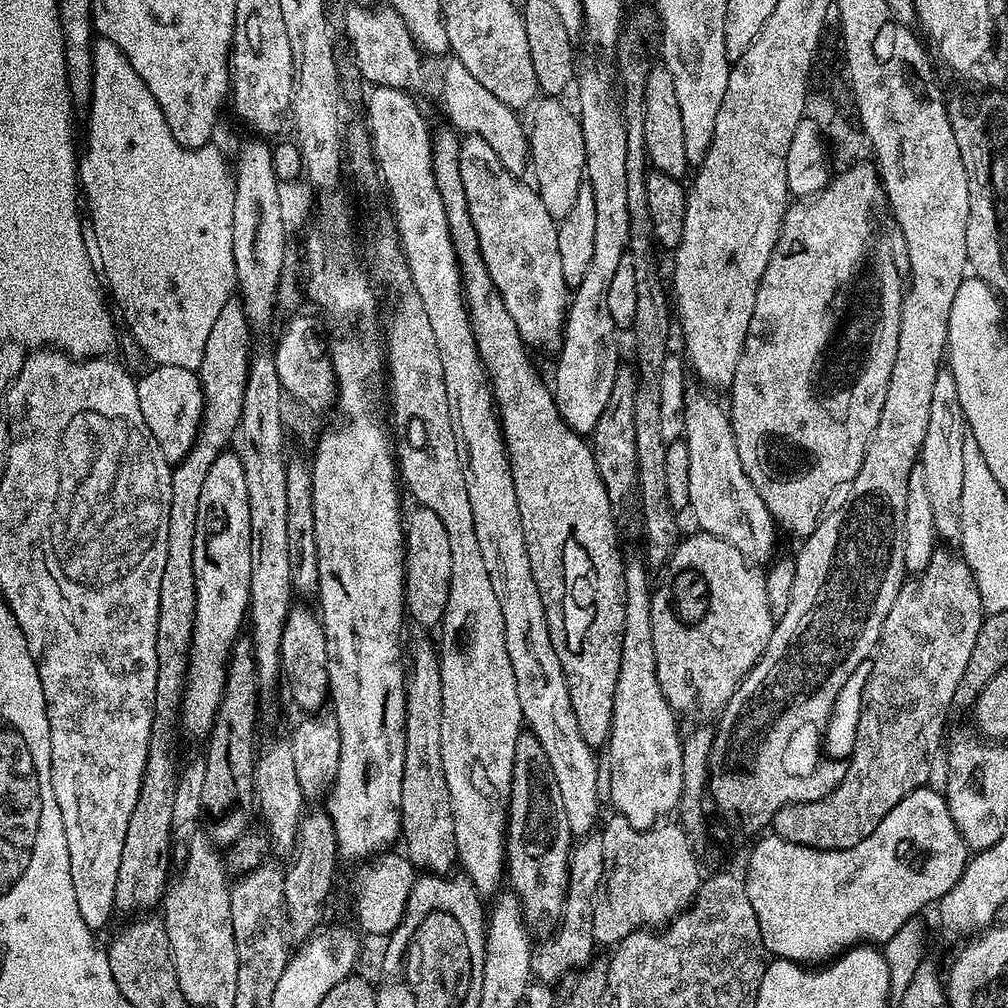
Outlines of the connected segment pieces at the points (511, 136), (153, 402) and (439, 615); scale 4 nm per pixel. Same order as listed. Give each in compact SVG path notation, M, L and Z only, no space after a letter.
M455 58L449 59L448 65L444 68L444 73L440 76L440 89L436 92L436 100L440 103L442 111L448 115L447 123L455 128L460 134L475 134L486 138L486 142L490 142L490 146L494 146L494 152L498 154L498 158L502 158L502 164L506 166L506 170L510 170L513 174L520 174L523 168L527 169L530 164L530 136L520 125L517 113L510 106L506 106L502 102L498 102L498 98L494 98L494 94L490 94L490 90L486 90L486 86L482 86L482 82L478 82L474 78L474 74L470 74L470 70L466 70L466 66L462 66L462 62Z
M161 364L149 367L149 369L144 377L136 380L138 406L142 410L142 418L146 418L146 426L150 426L150 434L154 434L154 442L158 442L162 454L169 462L175 462L181 460L196 441L200 421L204 419L204 391L200 385L200 377L193 369Z
M413 507L404 538L404 607L409 621L435 629L444 618L450 582L450 537L434 510Z

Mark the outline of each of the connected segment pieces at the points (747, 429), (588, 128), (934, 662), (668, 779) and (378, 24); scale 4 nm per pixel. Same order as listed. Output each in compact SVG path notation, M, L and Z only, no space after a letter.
M857 162L840 172L837 171L827 186L815 196L789 203L780 237L774 246L774 254L770 254L770 262L762 274L758 294L754 298L754 314L750 318L750 330L746 334L742 354L738 358L738 370L734 370L730 389L732 395L730 419L734 430L734 442L738 442L738 458L742 458L742 466L750 482L754 482L754 490L758 490L762 502L766 502L772 519L781 529L786 528L797 538L809 536L820 525L825 515L824 503L840 487L841 491L851 484L862 466L868 443L878 426L878 418L882 418L882 406L886 402L890 372L894 370L894 358L898 358L898 326L906 291L902 283L901 265L900 268L896 265L896 256L892 253L891 242L888 241L888 224L890 228L888 195L884 192L884 181L880 178L877 165L872 162Z
M588 68L585 72L583 69L578 76L578 88L579 84L578 117L585 140L584 170L586 182L590 190L594 190L594 254L590 254L590 267L582 282L575 285L567 305L554 395L556 408L567 424L578 433L591 434L606 410L606 402L610 402L616 371L622 367L620 348L616 345L618 329L614 318L610 318L606 294L618 270L618 262L622 262L626 254L630 215L626 202L627 132L613 69Z
M937 550L930 558L924 572L919 573L915 578L905 579L904 584L900 587L898 598L894 598L894 606L890 606L890 614L886 614L886 622L880 631L880 640L876 643L876 651L871 657L870 667L867 669L867 672L869 671L868 681L864 684L864 705L861 706L860 717L856 720L856 741L852 744L852 761L850 759L847 761L842 782L826 798L805 804L782 806L782 810L778 810L772 815L770 828L775 835L811 848L849 848L862 842L862 838L874 834L874 826L878 826L878 822L882 822L882 818L886 818L886 814L890 814L890 810L894 810L894 806L898 806L898 802L902 802L902 798L906 798L916 788L925 787L931 781L928 779L932 776L932 759L935 758L939 748L941 751L942 741L946 736L944 727L948 724L948 712L953 711L954 690L958 690L958 682L966 671L966 662L970 662L970 654L974 651L974 642L978 639L978 630L982 630L982 622L986 615L982 606L982 598L978 594L978 586L974 582L974 574L970 574L970 566L966 566L963 556L955 551L952 552Z
M629 559L624 566L624 633L620 639L620 669L618 670L618 686L614 694L614 710L612 711L612 735L608 737L606 753L608 752L608 790L607 799L612 799L612 804L617 813L626 818L635 828L653 828L654 825L661 823L676 807L681 807L682 797L684 795L684 775L682 774L682 754L684 746L682 743L682 731L676 726L678 721L677 713L673 712L672 707L666 702L662 694L662 686L658 682L656 673L656 659L654 658L654 630L652 629L652 593L654 591L653 581L648 581L649 565L643 564L640 560Z
M391 7L354 9L348 36L352 39L356 68L369 80L369 85L415 90L423 82L425 57L406 28L406 22Z

